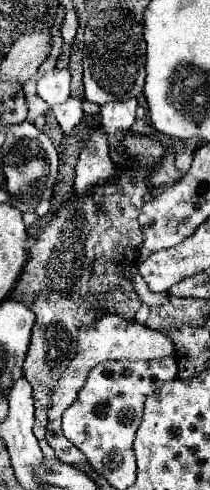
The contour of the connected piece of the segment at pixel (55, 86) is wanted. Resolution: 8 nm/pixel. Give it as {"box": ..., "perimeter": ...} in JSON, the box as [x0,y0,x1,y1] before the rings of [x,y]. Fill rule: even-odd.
{"box":[37,69,71,105],"perimeter":[[[51,69],[37,81],[37,93],[41,99],[45,99],[49,105],[63,103],[69,97],[69,81],[71,73],[69,69]]]}

